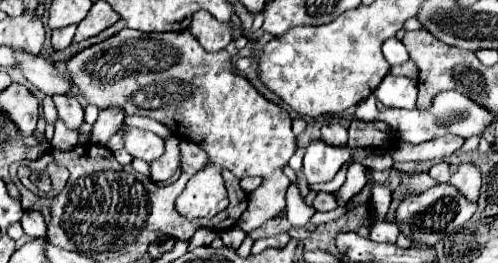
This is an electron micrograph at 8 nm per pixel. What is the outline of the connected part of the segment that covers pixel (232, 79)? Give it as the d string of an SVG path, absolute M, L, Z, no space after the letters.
M122 29L110 39L90 45L80 53L72 55L66 61L66 69L72 73L72 81L78 87L80 95L96 107L122 107L124 115L144 115L156 119L170 127L174 135L206 149L210 163L206 169L198 171L182 191L176 201L176 207L186 217L212 217L218 211L226 209L226 187L220 171L226 167L236 177L260 175L264 177L262 185L248 196L248 206L243 213L243 222L239 227L250 233L265 222L280 215L284 209L284 195L290 179L282 173L282 167L296 153L298 145L292 133L292 119L288 111L256 91L256 87L244 77L234 73L232 57L226 49L218 53L208 53L188 31L180 33L142 33L134 29Z

